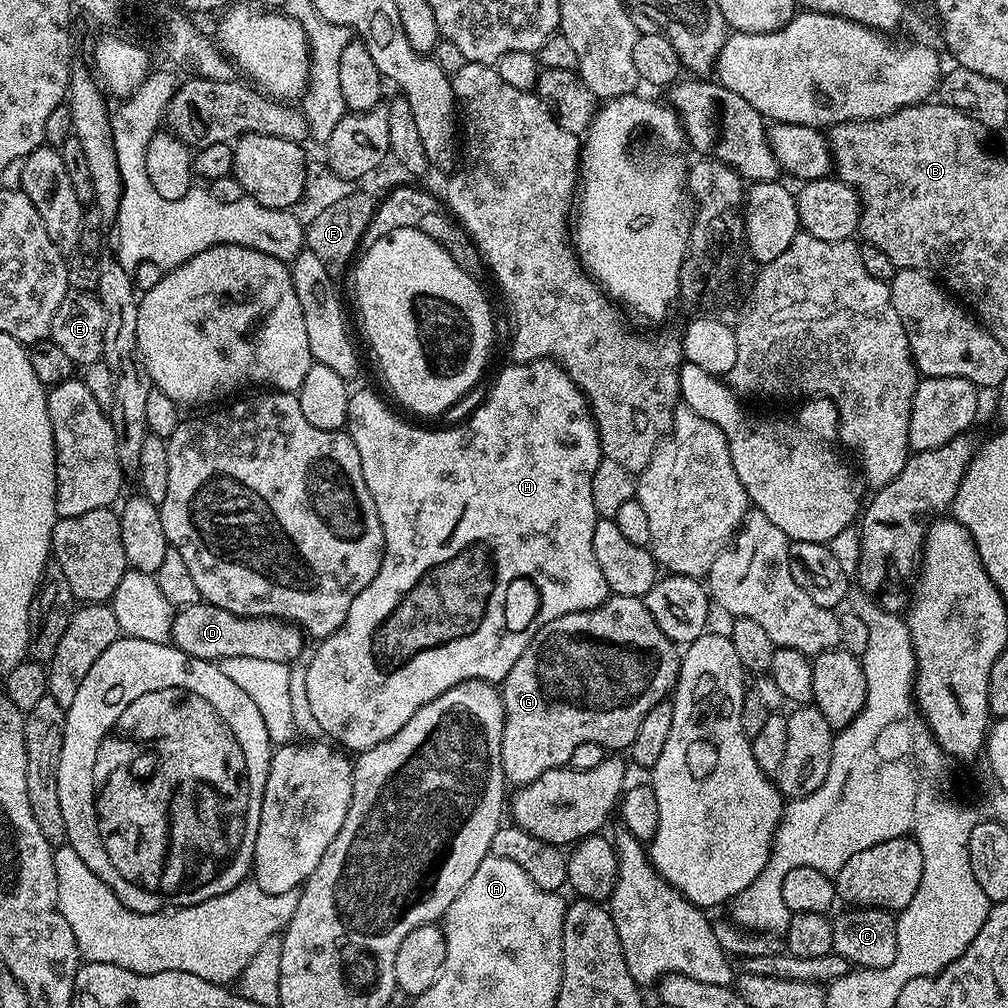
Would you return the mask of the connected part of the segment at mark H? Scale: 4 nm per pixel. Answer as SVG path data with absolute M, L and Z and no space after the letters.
M531 360L528 364L509 363L509 368L500 372L492 384L488 397L472 412L472 417L457 428L415 428L399 420L368 388L360 388L348 398L348 437L358 446L358 458L362 458L362 478L366 478L366 490L374 498L378 518L382 522L384 535L384 557L374 582L350 602L346 622L334 634L323 637L304 672L304 700L312 720L341 749L359 754L386 742L414 718L414 714L426 702L434 702L438 694L446 694L454 686L467 680L503 682L506 674L522 658L526 646L542 626L562 618L562 614L589 612L597 608L610 593L606 578L594 558L594 526L598 519L594 510L594 498L590 498L590 482L598 462L602 459L600 439L592 410L582 389L566 374L566 370L555 360Z

